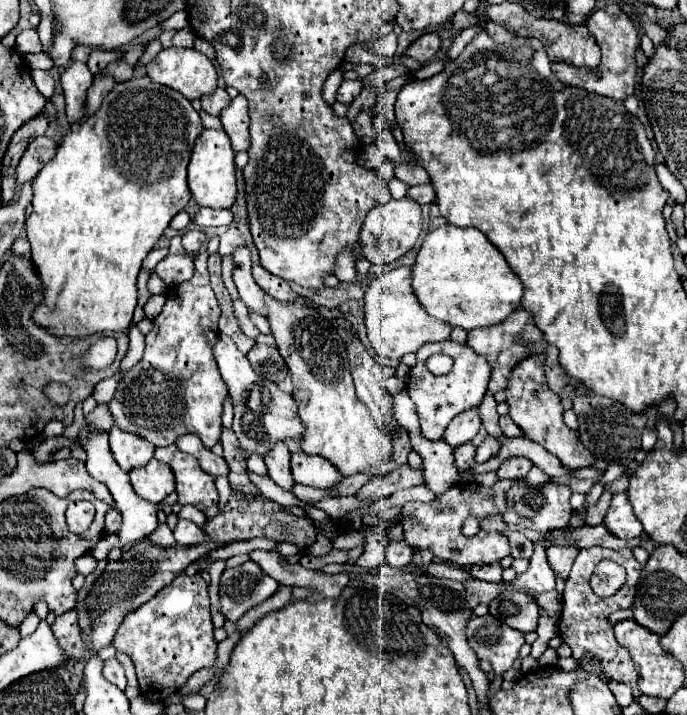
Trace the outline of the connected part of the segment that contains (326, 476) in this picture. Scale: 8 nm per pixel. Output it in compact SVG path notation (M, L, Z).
M304 452L292 454L292 476L298 484L314 488L330 488L344 480L344 476L322 456L308 456Z

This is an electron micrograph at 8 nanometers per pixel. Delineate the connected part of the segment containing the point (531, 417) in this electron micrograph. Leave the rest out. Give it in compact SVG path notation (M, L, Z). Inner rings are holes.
M534 354L526 360L522 360L510 374L508 378L508 388L506 388L506 402L510 406L510 418L522 428L524 436L530 438L532 442L544 446L550 454L560 458L562 466L568 472L580 470L584 466L594 466L596 458L594 454L578 440L578 432L570 430L562 422L562 402L560 396L550 392L544 376L544 354Z

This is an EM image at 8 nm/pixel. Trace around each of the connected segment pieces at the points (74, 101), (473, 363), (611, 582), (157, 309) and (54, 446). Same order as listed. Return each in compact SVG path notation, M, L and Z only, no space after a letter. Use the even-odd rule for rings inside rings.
M72 62L70 66L66 66L66 70L60 78L60 84L64 88L66 116L70 122L80 120L86 90L90 88L92 82L94 82L94 74L88 70L88 66L84 62Z
M444 340L444 342L434 342L434 344L424 344L418 352L418 364L410 370L408 374L408 394L416 404L416 412L420 418L420 428L422 434L428 440L442 440L446 426L450 424L450 420L464 412L470 410L474 406L478 406L486 394L486 386L490 380L490 364L486 364L486 356L476 354L468 344L458 344L452 340ZM432 354L448 354L454 358L454 366L450 370L450 374L446 376L434 376L422 362L426 362L428 356Z
M604 560L596 566L592 576L592 590L598 596L612 596L626 580L626 572L622 566L614 564L612 560Z
M158 294L158 296L152 296L148 302L146 302L146 306L144 306L144 312L146 312L146 318L148 320L154 320L160 312L162 312L162 306L164 306L164 296L162 294Z
M60 436L60 438L46 438L40 446L36 446L36 450L34 450L32 454L34 454L34 460L36 460L36 462L46 464L46 462L50 462L50 460L54 458L54 454L56 454L62 446L72 446L72 444L74 444L74 442L66 440L64 436Z

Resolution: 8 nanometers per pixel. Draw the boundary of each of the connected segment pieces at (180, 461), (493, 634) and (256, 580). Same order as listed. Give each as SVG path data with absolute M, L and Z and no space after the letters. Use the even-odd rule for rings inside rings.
M174 444L156 448L154 458L166 462L174 476L176 476L176 492L178 502L194 504L200 510L206 510L208 506L218 504L218 490L214 486L214 478L204 472L198 464L198 460L190 454L182 454Z
M490 614L472 618L466 628L466 636L476 656L480 660L488 660L496 676L502 676L514 664L524 644L522 632L506 624L496 624L496 618Z
M252 560L236 568L226 568L220 576L220 612L226 620L238 622L250 608L268 600L278 586Z

